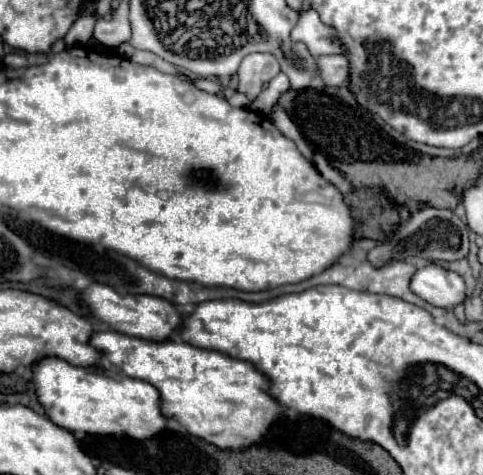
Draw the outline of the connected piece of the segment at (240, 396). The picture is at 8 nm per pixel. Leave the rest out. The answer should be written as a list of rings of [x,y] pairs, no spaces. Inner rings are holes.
[[[95,331],[89,337],[89,343],[127,377],[151,383],[159,391],[163,417],[173,419],[191,435],[221,449],[249,447],[261,441],[269,425],[283,415],[277,401],[273,401],[273,397],[265,397],[265,389],[261,389],[261,377],[257,377],[257,369],[253,369],[253,365],[245,365],[245,361],[233,361],[233,357],[225,357],[223,353],[185,345],[185,341],[177,337],[169,337],[165,341],[151,341],[141,337],[129,337],[117,331]]]

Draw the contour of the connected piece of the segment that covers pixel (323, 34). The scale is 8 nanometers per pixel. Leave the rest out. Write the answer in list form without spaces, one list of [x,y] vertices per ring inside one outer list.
[[[313,9],[299,13],[291,39],[295,43],[305,43],[311,55],[341,55],[341,45],[333,41],[333,29],[323,25]]]

